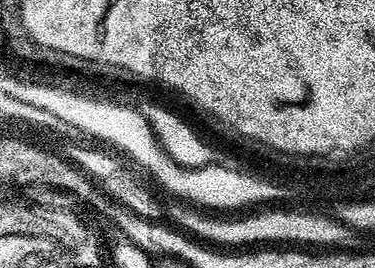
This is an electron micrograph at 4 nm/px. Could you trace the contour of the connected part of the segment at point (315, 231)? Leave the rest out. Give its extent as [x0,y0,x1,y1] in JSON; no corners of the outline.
[168,202,352,246]

